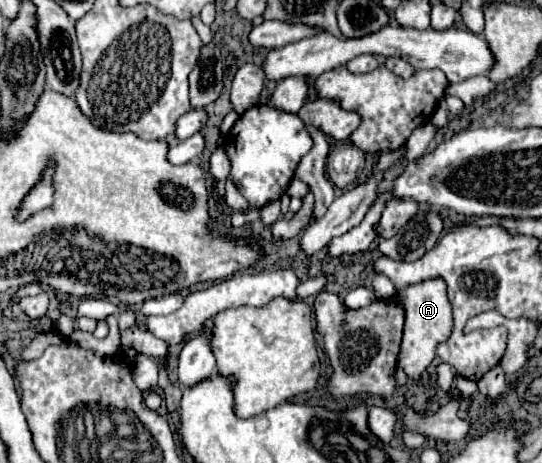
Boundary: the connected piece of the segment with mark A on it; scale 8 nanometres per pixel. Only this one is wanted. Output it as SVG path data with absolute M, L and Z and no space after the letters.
M423 281L419 285L409 285L405 291L401 291L403 307L405 307L405 331L403 331L403 343L399 353L399 367L405 371L405 375L413 381L419 381L423 371L431 365L435 359L437 345L447 341L453 329L453 317L451 317L451 303L447 299L447 289L443 281Z

